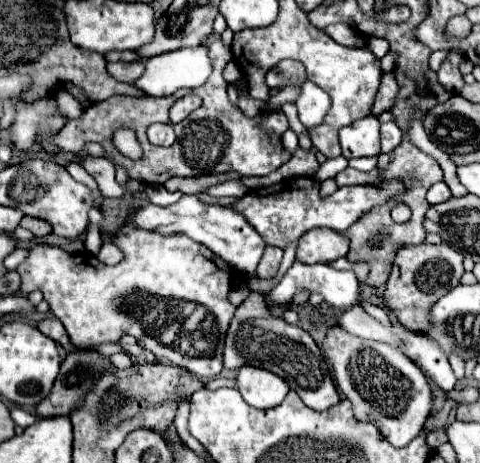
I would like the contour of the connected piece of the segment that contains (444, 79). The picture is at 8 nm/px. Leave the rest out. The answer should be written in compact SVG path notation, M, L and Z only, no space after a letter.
M450 51L448 59L440 65L438 69L438 81L440 85L452 93L452 95L458 95L464 87L464 79L462 79L462 73L458 71L458 63L462 61L462 53L460 51Z

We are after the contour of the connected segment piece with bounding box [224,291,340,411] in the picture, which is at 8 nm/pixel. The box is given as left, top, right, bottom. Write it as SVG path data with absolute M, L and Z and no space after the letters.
M252 291L242 301L242 305L236 309L230 321L230 327L226 331L224 367L240 369L244 365L252 365L252 367L260 367L276 373L312 409L324 411L340 401L340 395L336 391L328 365L322 357L322 351L314 343L314 339L298 325L290 325L282 317L272 315L272 311L264 301L264 295L258 291Z

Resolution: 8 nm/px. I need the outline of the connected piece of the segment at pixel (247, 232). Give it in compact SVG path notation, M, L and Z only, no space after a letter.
M184 195L178 203L160 207L160 205L144 205L138 209L138 213L128 215L126 223L132 223L136 229L146 229L146 231L156 231L160 235L172 235L172 233L184 233L192 237L192 241L200 241L208 249L212 249L218 257L224 257L240 275L252 277L256 271L256 265L266 249L264 239L248 225L248 221L236 213L230 207L222 205L204 205L200 203L194 195Z

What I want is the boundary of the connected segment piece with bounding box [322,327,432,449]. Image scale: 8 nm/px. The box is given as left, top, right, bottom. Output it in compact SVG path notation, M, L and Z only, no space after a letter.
M340 327L328 329L322 349L332 363L338 389L354 405L356 419L376 423L394 447L406 447L420 433L432 411L432 387L424 373L398 349L350 335Z

